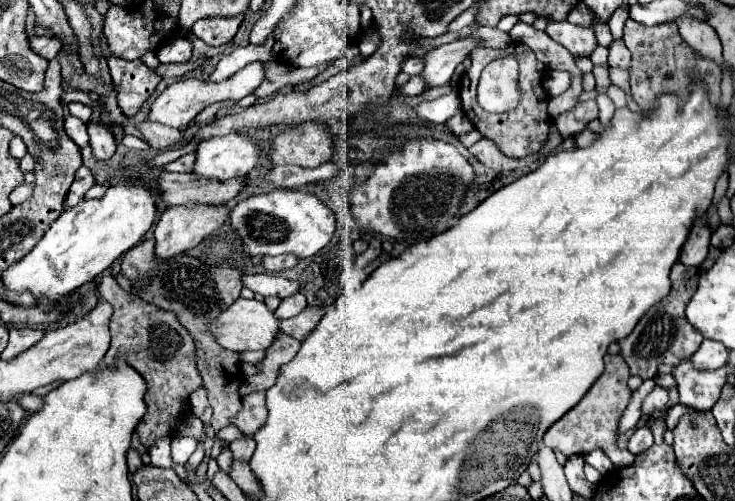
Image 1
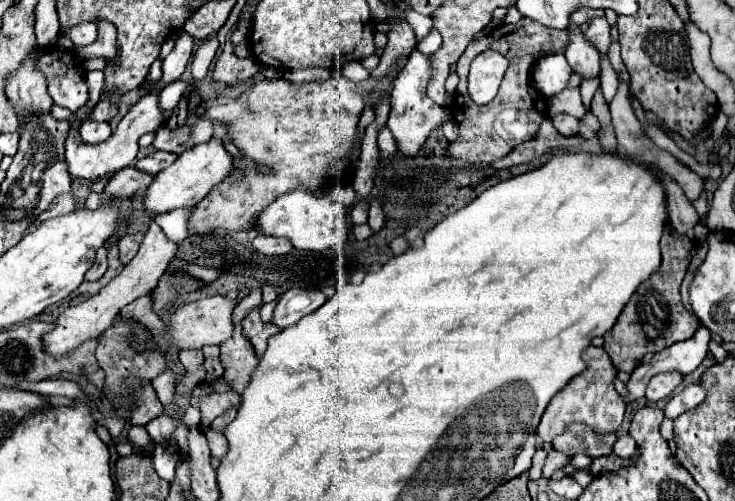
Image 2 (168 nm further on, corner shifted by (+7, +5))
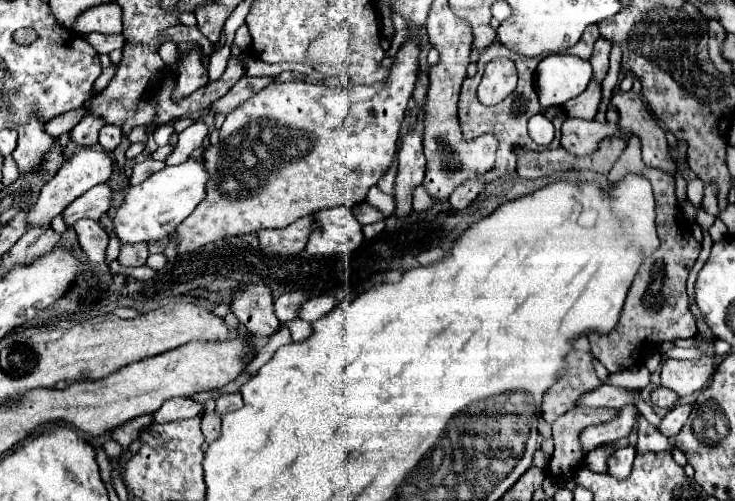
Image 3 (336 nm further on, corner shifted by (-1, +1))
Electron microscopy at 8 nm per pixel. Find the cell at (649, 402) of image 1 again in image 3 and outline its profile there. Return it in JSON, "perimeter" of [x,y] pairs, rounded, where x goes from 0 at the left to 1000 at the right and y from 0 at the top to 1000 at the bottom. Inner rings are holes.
{"perimeter":[[[948,665],[946,677],[948,697],[954,701],[951,717],[910,717],[899,729],[899,768],[916,776],[924,792],[935,792],[946,780],[954,780],[973,749],[973,681],[956,677],[954,665]]]}

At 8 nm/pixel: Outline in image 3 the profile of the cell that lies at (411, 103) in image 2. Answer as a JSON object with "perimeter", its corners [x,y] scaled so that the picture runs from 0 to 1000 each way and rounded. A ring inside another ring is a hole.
{"perimeter":[[[556,261],[548,269],[548,289],[543,297],[543,341],[535,369],[537,433],[551,437],[562,421],[559,385],[573,369],[578,353],[578,309],[576,309],[576,269],[573,261]]]}

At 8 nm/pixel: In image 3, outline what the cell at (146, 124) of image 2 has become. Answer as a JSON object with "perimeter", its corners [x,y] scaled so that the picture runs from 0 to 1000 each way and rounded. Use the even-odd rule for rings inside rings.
{"perimeter":[[[113,293],[107,297],[107,305],[102,305],[56,377],[50,405],[45,409],[45,417],[39,417],[37,425],[37,449],[39,453],[64,453],[69,449],[72,433],[78,433],[97,401],[102,401],[105,393],[110,393],[118,377],[143,365],[154,345],[154,325],[151,313],[143,301],[124,301],[124,293]]]}

